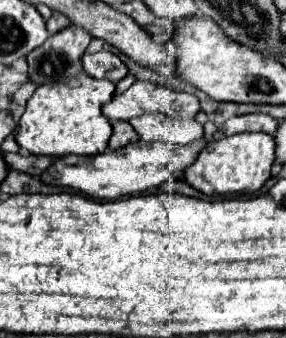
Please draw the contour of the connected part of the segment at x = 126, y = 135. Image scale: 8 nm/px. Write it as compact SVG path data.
M113 122L113 136L109 140L111 150L123 148L123 146L127 146L131 142L137 142L137 140L139 140L139 136L129 122Z

